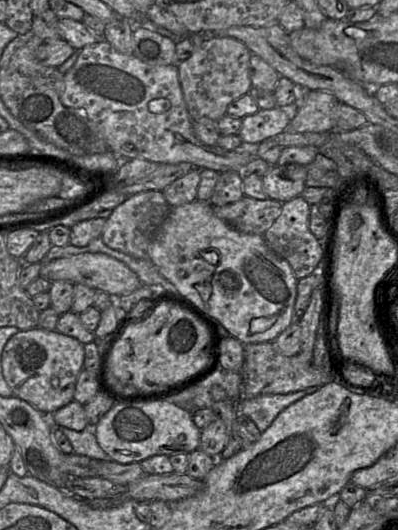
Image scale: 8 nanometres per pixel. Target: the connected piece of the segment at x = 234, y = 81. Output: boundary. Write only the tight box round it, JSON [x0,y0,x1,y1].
[178,37,251,121]

